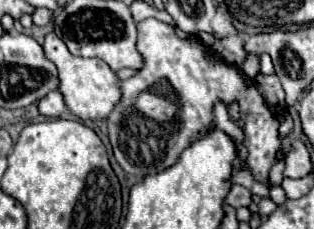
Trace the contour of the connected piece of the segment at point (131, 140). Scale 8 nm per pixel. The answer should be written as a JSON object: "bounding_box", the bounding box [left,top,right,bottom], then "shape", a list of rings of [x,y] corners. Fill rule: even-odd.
{"bounding_box":[107,18,281,184],"shape":[[[157,18],[141,20],[137,30],[137,50],[143,56],[143,68],[119,84],[123,96],[107,118],[109,140],[117,164],[135,178],[173,166],[179,154],[213,124],[215,100],[221,98],[225,104],[239,100],[245,120],[245,144],[249,150],[247,166],[255,180],[265,184],[281,140],[277,132],[277,116],[265,104],[257,88],[253,84],[245,86],[239,68],[211,54],[197,36],[195,40],[181,40],[173,26],[159,22]]]}

